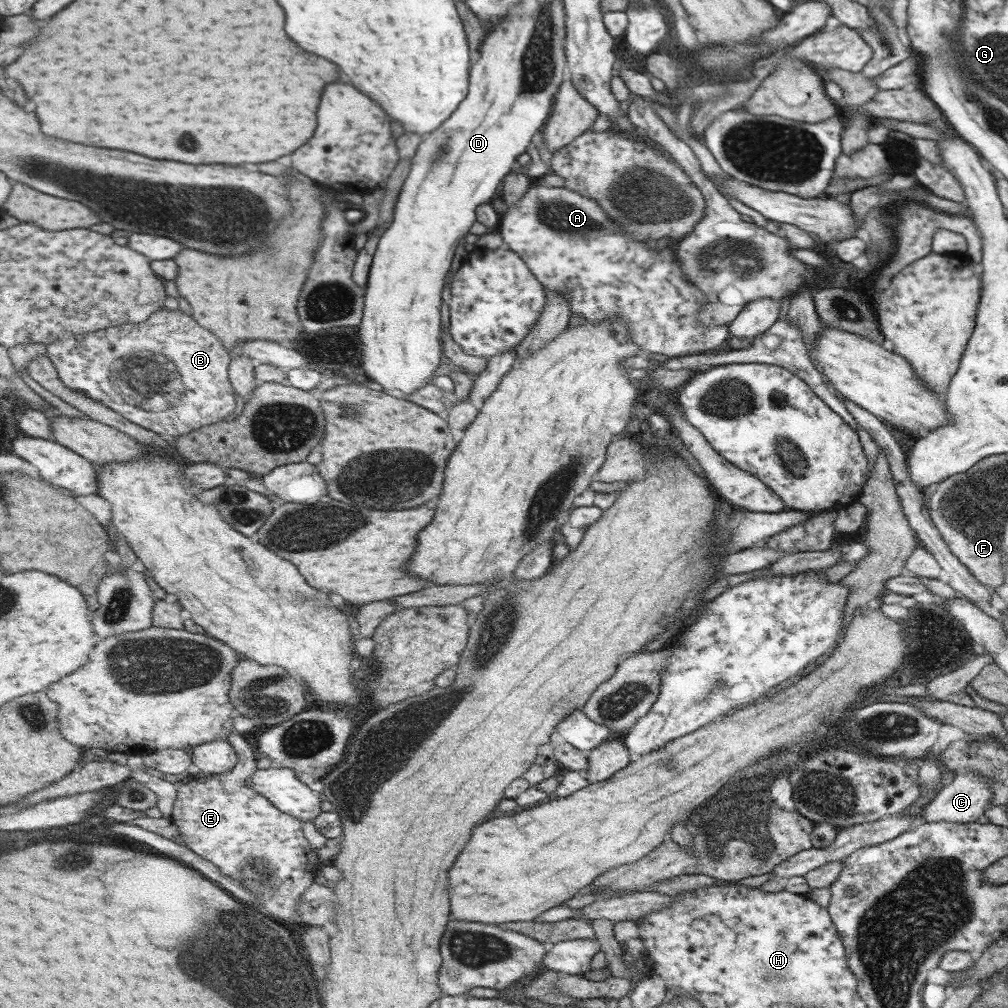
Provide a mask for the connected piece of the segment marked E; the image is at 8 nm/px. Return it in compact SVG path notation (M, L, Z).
M235 732L227 736L229 744L239 754L239 762L233 770L221 775L205 774L200 779L180 783L171 820L178 826L180 837L197 854L218 866L223 874L235 878L256 896L256 907L282 922L303 923L300 920L300 902L308 888L315 884L321 862L317 849L311 848L303 834L303 822L293 815L279 810L266 796L251 785L250 778L259 770L251 742L245 734Z

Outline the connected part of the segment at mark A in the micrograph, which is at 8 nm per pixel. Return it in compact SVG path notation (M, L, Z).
M533 183L498 223L504 247L520 256L545 289L566 295L570 314L579 314L593 324L619 316L627 322L629 341L641 346L645 352L668 357L712 351L725 342L727 324L707 328L700 323L698 312L706 306L706 296L681 273L673 248L657 248L655 242L632 240L607 218L597 201L563 187Z

